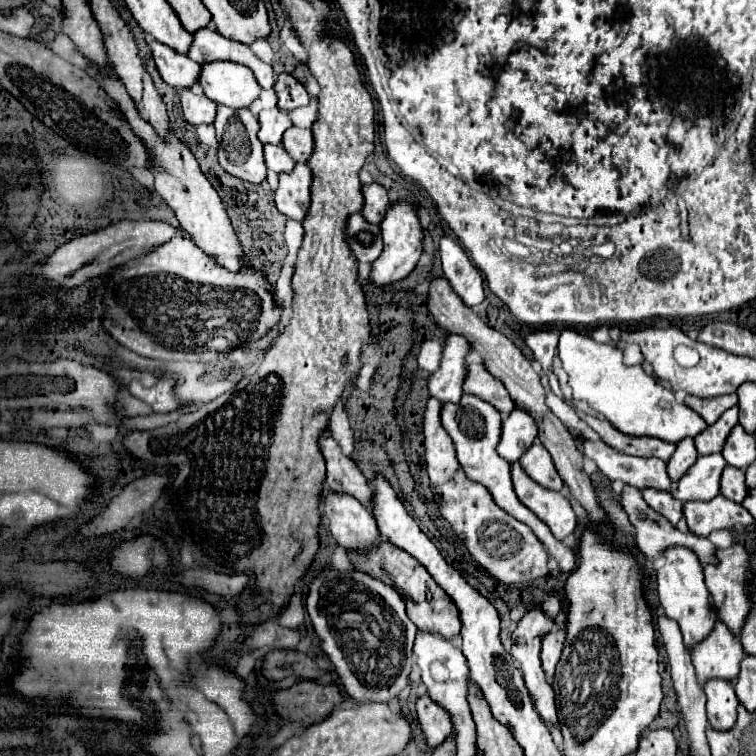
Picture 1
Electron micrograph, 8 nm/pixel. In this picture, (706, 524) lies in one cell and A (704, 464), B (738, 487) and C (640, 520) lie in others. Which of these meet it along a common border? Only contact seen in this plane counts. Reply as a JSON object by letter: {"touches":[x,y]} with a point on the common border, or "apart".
{"A":{"touches":[701,500]},"B":{"touches":[730,499]},"C":{"touches":[696,534]}}

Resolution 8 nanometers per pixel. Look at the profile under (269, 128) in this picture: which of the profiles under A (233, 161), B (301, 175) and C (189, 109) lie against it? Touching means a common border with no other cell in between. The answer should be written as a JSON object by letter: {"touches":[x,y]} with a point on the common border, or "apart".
{"A":{"touches":[256,134]},"B":"apart","C":"apart"}

